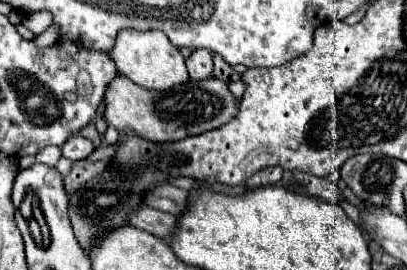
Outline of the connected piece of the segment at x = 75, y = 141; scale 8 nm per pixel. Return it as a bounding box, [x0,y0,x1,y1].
[61,135,93,161]

